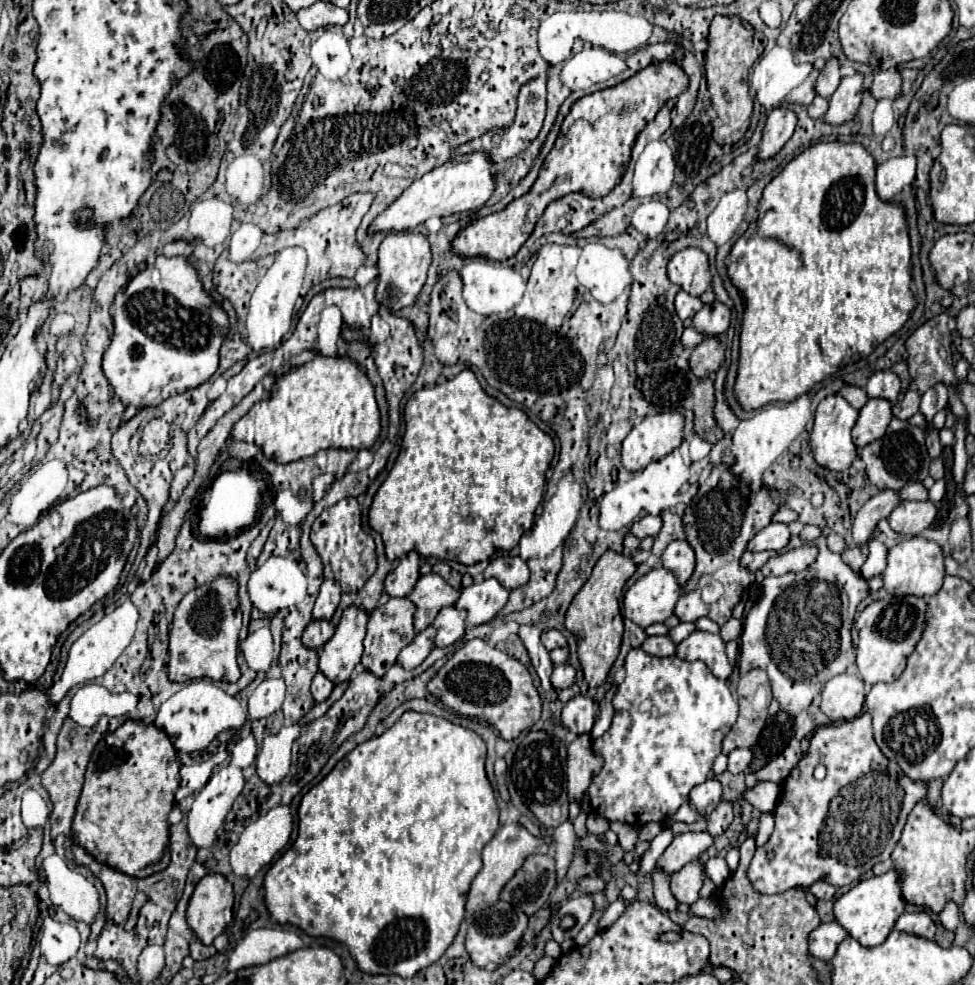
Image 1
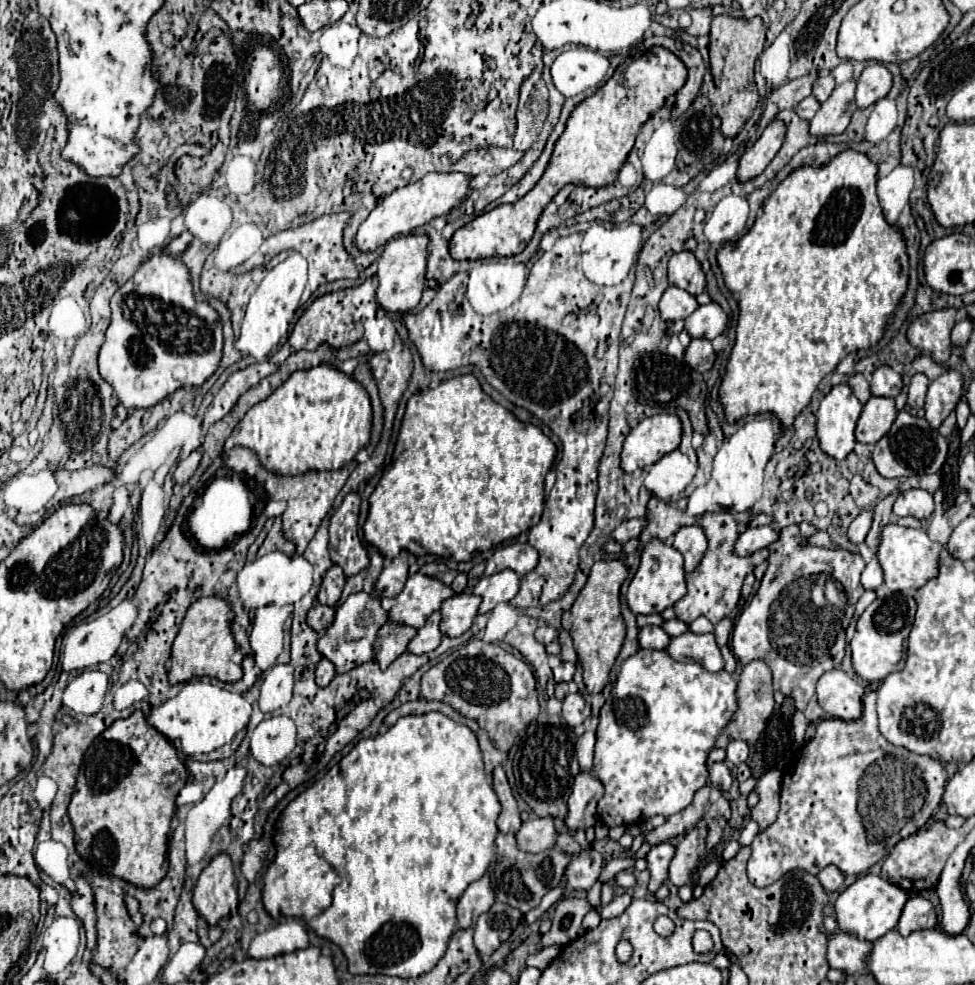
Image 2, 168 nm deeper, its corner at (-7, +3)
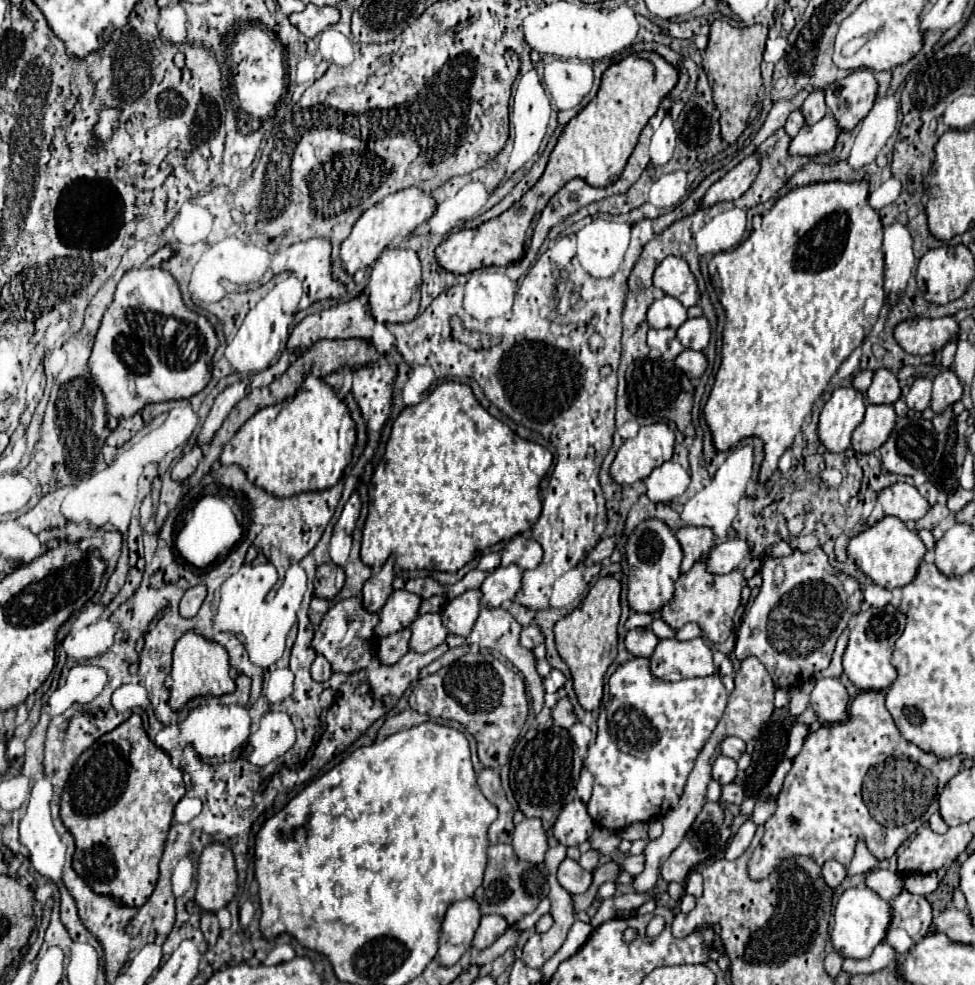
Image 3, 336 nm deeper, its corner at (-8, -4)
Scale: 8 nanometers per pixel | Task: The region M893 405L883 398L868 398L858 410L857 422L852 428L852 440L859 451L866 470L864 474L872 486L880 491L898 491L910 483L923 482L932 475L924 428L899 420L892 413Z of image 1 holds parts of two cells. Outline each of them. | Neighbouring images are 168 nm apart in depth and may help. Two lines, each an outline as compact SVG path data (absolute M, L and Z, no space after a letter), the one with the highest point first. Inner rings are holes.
M868 398L865 406L858 410L857 422L852 428L852 440L859 452L885 434L894 417L892 407L883 398Z
M897 417L891 419L882 438L867 444L860 450L859 455L865 464L864 474L868 481L880 491L898 491L907 484L923 482L932 475L932 459L929 457L924 428L912 426Z

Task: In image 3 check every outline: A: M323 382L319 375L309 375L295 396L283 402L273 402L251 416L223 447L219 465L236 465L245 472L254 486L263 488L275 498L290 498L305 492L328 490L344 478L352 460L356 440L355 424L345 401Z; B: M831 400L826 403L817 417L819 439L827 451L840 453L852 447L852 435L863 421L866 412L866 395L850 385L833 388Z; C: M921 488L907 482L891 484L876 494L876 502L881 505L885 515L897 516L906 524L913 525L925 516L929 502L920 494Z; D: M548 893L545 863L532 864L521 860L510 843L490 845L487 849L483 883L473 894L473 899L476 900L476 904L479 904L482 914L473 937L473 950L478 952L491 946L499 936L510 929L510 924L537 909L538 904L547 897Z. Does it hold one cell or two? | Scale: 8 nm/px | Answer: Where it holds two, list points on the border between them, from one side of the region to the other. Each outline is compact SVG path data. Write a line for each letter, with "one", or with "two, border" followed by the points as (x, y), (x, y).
A: one
B: one
C: one
D: two, border (482, 915), (498, 914), (509, 924)

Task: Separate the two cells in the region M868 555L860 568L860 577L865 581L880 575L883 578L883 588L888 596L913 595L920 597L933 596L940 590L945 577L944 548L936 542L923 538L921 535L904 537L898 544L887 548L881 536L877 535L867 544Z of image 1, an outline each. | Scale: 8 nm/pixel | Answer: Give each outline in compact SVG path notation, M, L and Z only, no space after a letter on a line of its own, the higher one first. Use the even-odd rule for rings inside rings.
M879 535L867 544L867 549L867 560L860 568L860 577L865 581L883 573L884 568L887 567L888 552L887 546Z
M921 535L904 537L887 552L887 567L880 576L883 588L888 596L913 595L920 597L933 596L940 590L945 577L944 556L946 552L936 542L923 538Z

